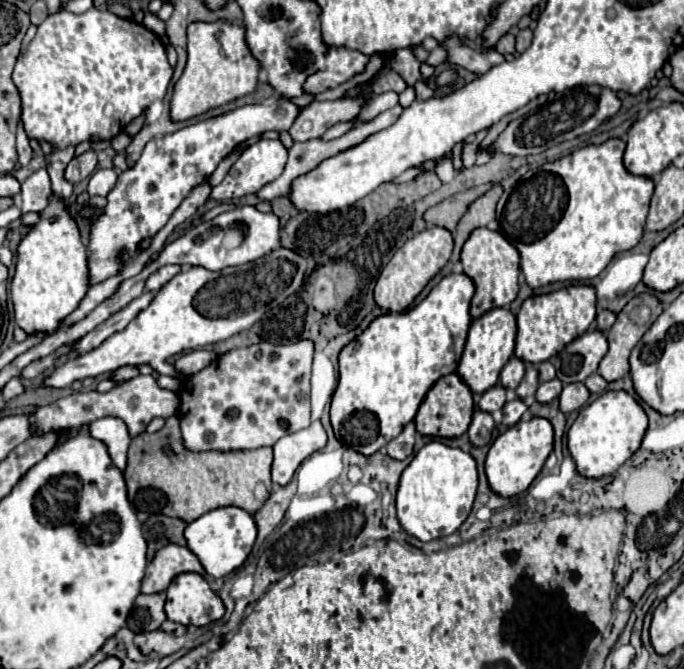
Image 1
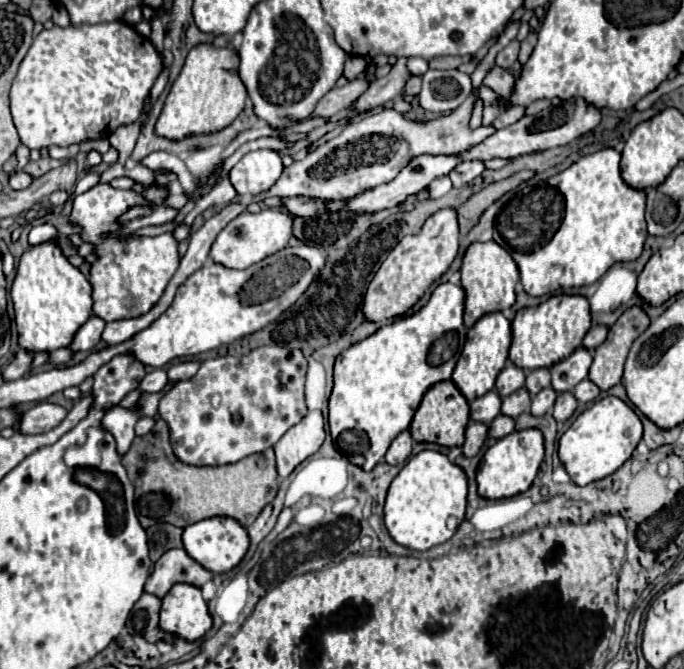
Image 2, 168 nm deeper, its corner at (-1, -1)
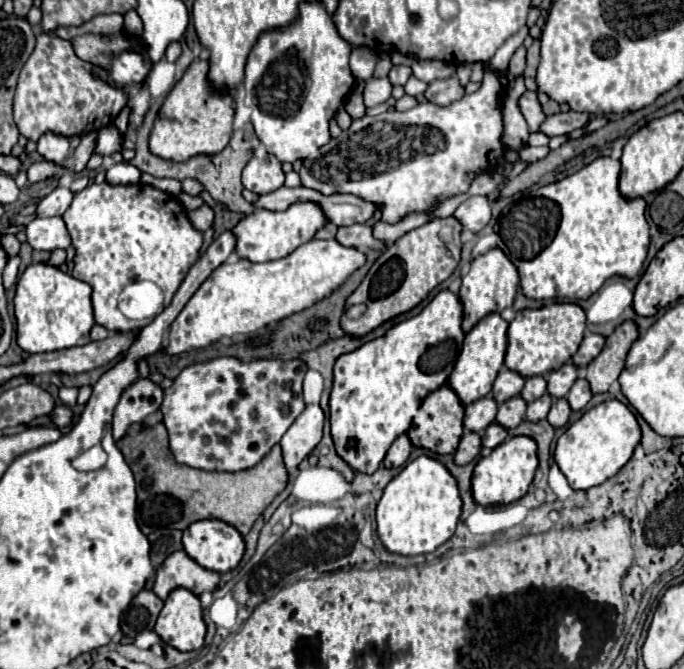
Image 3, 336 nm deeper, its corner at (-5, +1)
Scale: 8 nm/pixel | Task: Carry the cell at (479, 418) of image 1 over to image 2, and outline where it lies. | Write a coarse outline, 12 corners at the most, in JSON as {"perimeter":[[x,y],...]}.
{"perimeter":[[470,421],[462,453],[474,457],[488,437],[488,425]]}

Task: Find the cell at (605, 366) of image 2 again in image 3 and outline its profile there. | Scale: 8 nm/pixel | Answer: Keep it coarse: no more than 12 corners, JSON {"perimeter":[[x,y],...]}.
{"perimeter":[[624,321],[586,367],[592,393],[606,393],[624,369],[638,327]]}

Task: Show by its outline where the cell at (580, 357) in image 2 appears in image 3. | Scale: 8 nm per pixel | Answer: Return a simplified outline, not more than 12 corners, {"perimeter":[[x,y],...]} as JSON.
{"perimeter":[[568,361],[548,375],[548,393],[566,397],[578,377]]}

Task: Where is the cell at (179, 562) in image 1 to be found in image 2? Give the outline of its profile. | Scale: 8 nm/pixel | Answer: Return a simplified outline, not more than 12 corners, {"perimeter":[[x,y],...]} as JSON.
{"perimeter":[[186,549],[156,561],[144,591],[162,599],[176,583],[202,587],[214,575]]}

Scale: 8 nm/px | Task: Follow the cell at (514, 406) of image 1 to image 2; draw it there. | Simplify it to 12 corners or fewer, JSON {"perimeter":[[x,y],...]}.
{"perimeter":[[498,415],[490,423],[490,437],[504,437],[514,431],[514,419]]}

